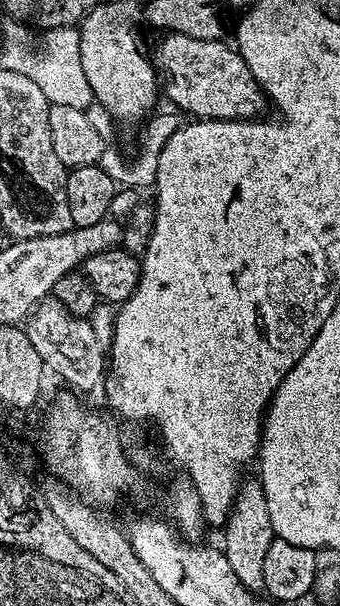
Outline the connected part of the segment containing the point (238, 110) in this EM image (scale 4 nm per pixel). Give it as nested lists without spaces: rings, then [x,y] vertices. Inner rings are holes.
[[[166,31],[157,48],[155,64],[159,69],[159,84],[163,89],[163,96],[170,100],[174,109],[188,114],[190,117],[203,120],[251,120],[254,119],[257,103],[263,100],[260,84],[254,80],[249,61],[236,47],[224,44],[224,39],[200,40],[187,34]]]

